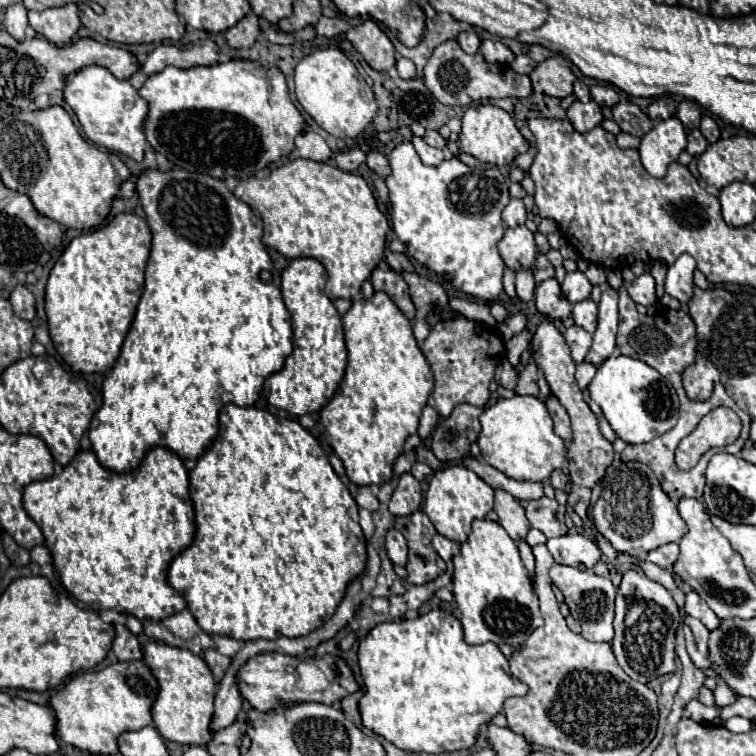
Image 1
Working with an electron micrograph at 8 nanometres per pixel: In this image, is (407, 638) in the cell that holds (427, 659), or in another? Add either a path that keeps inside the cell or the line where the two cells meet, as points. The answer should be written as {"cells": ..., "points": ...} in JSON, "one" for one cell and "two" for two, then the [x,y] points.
{"cells":"one","points":[[411,653]]}

